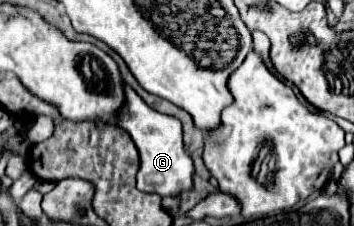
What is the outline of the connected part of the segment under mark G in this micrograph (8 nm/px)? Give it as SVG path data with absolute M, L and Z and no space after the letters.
M123 85L125 103L117 111L117 125L125 129L141 155L141 169L137 173L137 189L145 193L157 193L161 197L179 195L185 189L193 187L193 161L183 149L181 139L181 121L169 115L161 115L151 109L129 85Z

